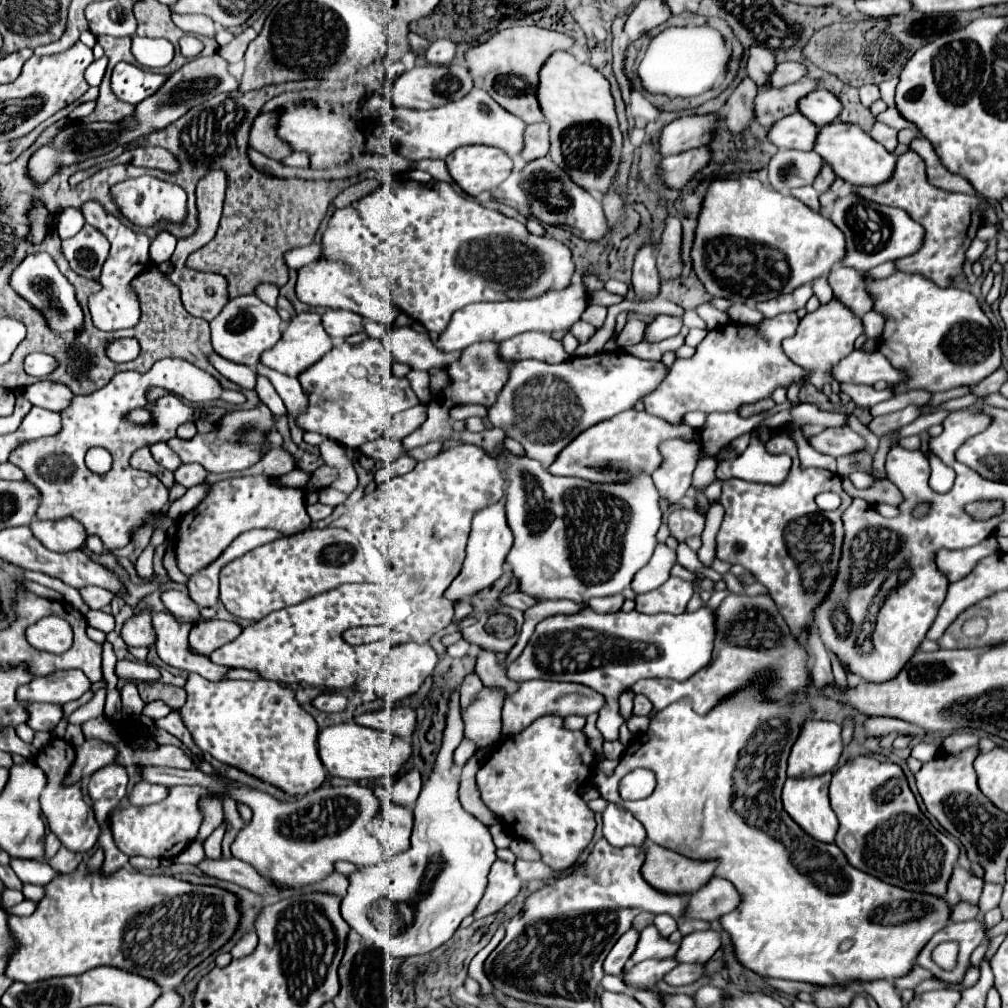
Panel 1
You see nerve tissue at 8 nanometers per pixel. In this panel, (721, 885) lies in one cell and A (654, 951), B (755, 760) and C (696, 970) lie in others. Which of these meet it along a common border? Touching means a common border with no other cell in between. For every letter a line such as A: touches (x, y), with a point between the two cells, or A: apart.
A: apart
B: touches (735, 889)
C: apart

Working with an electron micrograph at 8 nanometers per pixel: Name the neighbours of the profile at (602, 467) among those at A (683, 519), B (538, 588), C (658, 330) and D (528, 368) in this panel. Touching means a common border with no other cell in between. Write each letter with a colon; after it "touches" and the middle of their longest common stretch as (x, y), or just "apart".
A: apart
B: touches (596, 481)
C: apart
D: touches (581, 432)

